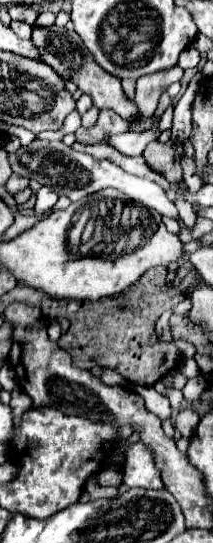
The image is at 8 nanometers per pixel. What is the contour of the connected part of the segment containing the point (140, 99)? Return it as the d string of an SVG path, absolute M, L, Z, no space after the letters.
M173 66L167 72L155 72L149 76L141 76L137 80L137 92L135 92L135 102L139 106L139 112L143 118L151 116L157 108L157 102L161 94L167 90L169 84L179 82L183 76L183 69L180 66Z

